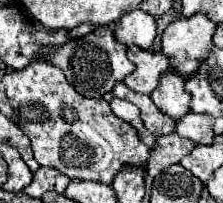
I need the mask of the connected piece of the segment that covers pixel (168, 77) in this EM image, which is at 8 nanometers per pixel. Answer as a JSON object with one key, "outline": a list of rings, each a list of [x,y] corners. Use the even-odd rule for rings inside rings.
{"outline":[[[172,70],[160,76],[158,88],[152,92],[152,100],[174,120],[190,112],[190,94],[184,90],[184,80],[178,74],[172,74]]]}

